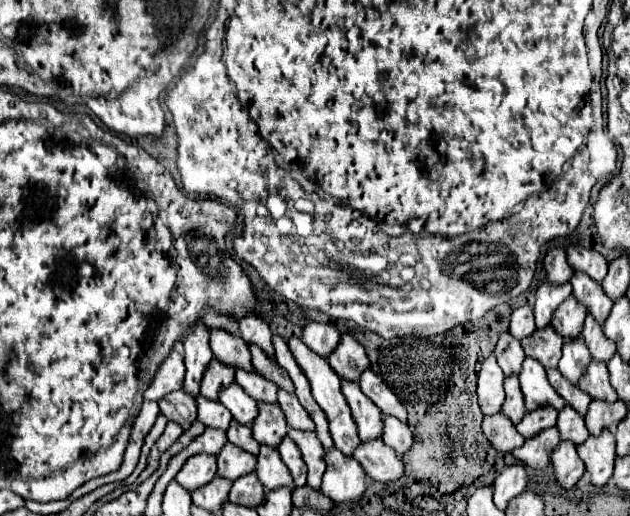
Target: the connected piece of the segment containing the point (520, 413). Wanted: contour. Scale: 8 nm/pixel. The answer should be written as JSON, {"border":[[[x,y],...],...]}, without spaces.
{"border":[[[506,377],[504,381],[504,389],[506,389],[506,401],[502,405],[502,413],[514,423],[518,425],[518,421],[524,417],[526,409],[522,407],[522,391],[520,391],[520,383],[518,377]]]}

